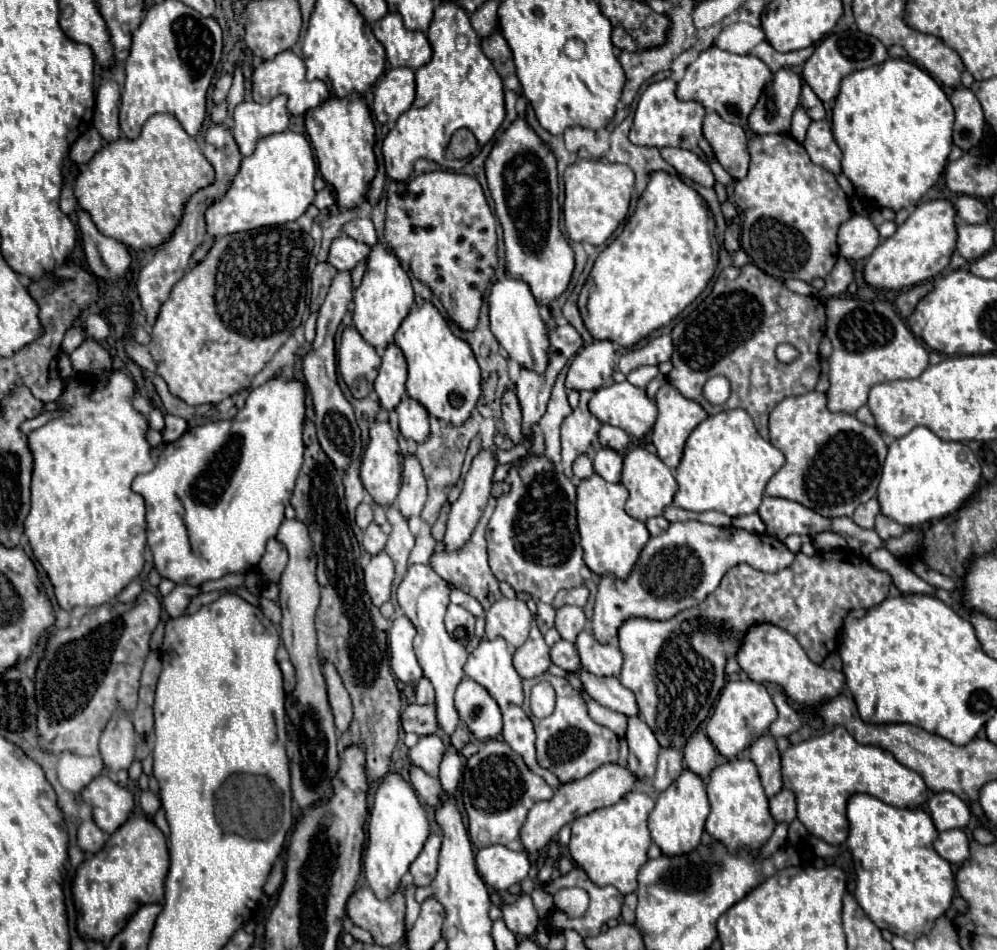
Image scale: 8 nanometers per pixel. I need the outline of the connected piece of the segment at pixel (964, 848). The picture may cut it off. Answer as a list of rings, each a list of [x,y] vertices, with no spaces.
[[[961,830],[939,832],[933,842],[933,848],[941,858],[951,864],[963,864],[969,858],[969,840]]]

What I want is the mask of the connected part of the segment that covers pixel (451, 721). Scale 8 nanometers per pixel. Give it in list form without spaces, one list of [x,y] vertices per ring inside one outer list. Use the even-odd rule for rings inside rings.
[[[425,564],[411,566],[407,570],[407,576],[403,578],[403,582],[397,588],[399,606],[405,612],[405,616],[413,622],[413,626],[417,628],[415,654],[423,668],[423,674],[431,680],[431,684],[435,688],[439,726],[451,736],[459,724],[459,716],[453,706],[453,694],[455,694],[457,684],[463,678],[463,664],[465,664],[469,652],[465,650],[465,646],[457,644],[457,640],[453,640],[445,630],[443,616],[449,606],[449,592],[451,592],[451,586],[441,576],[437,576],[437,572],[431,566],[425,566]]]

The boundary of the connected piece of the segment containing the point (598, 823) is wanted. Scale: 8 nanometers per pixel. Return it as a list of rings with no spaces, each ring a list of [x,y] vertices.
[[[627,792],[617,804],[593,810],[577,818],[571,824],[571,858],[587,872],[595,884],[611,884],[621,894],[637,890],[639,868],[647,862],[647,850],[651,846],[651,836],[647,828],[647,818],[655,808],[655,800],[645,792]]]

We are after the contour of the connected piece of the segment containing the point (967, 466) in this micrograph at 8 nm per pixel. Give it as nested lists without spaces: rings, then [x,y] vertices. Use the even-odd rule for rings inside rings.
[[[919,426],[889,444],[889,454],[877,488],[879,510],[901,526],[919,526],[957,510],[959,504],[975,490],[979,478],[981,466],[967,444],[945,442]]]

